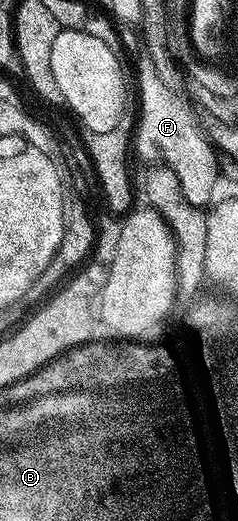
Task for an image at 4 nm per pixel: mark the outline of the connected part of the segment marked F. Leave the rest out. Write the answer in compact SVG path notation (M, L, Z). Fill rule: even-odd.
M143 56L137 66L139 110L133 135L134 155L149 164L163 163L172 169L180 183L185 200L203 208L209 204L211 189L219 175L219 158L213 144L200 128L192 105L185 104L165 84L153 60Z

